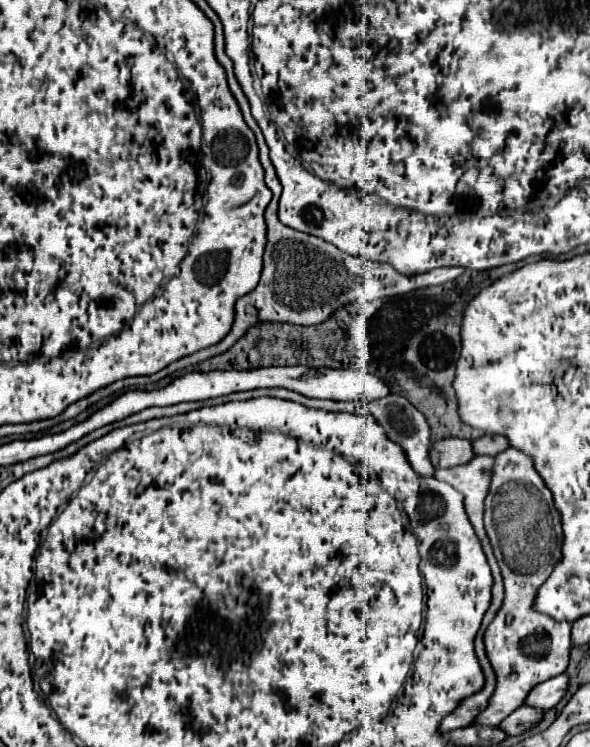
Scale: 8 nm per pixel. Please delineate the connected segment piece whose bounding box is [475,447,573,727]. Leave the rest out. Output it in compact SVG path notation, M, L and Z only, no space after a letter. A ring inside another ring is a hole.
M509 447L499 453L491 479L491 493L485 499L485 529L491 539L497 563L505 579L505 601L485 633L485 649L497 673L497 689L489 707L475 719L475 725L499 727L515 709L525 705L525 695L537 685L569 667L571 623L549 619L533 611L533 599L553 567L561 563L561 513L555 509L553 495L533 467L533 459Z

